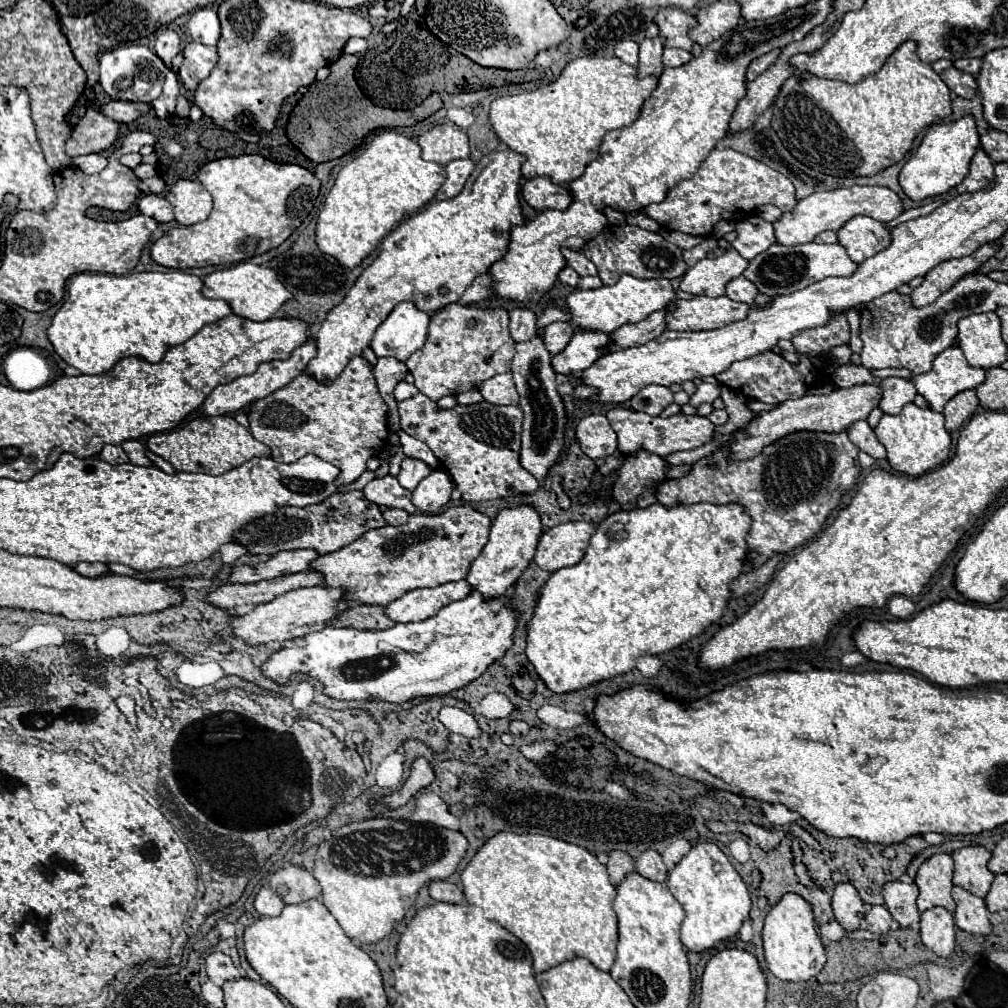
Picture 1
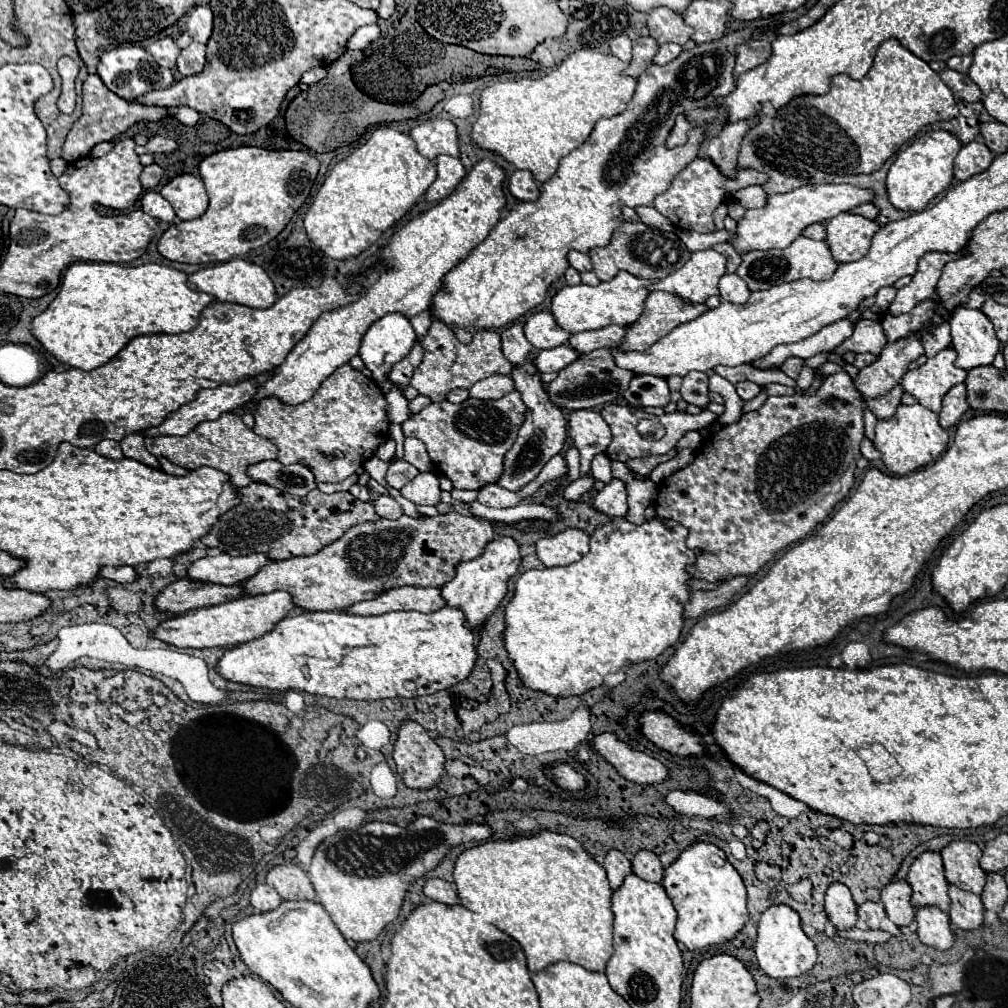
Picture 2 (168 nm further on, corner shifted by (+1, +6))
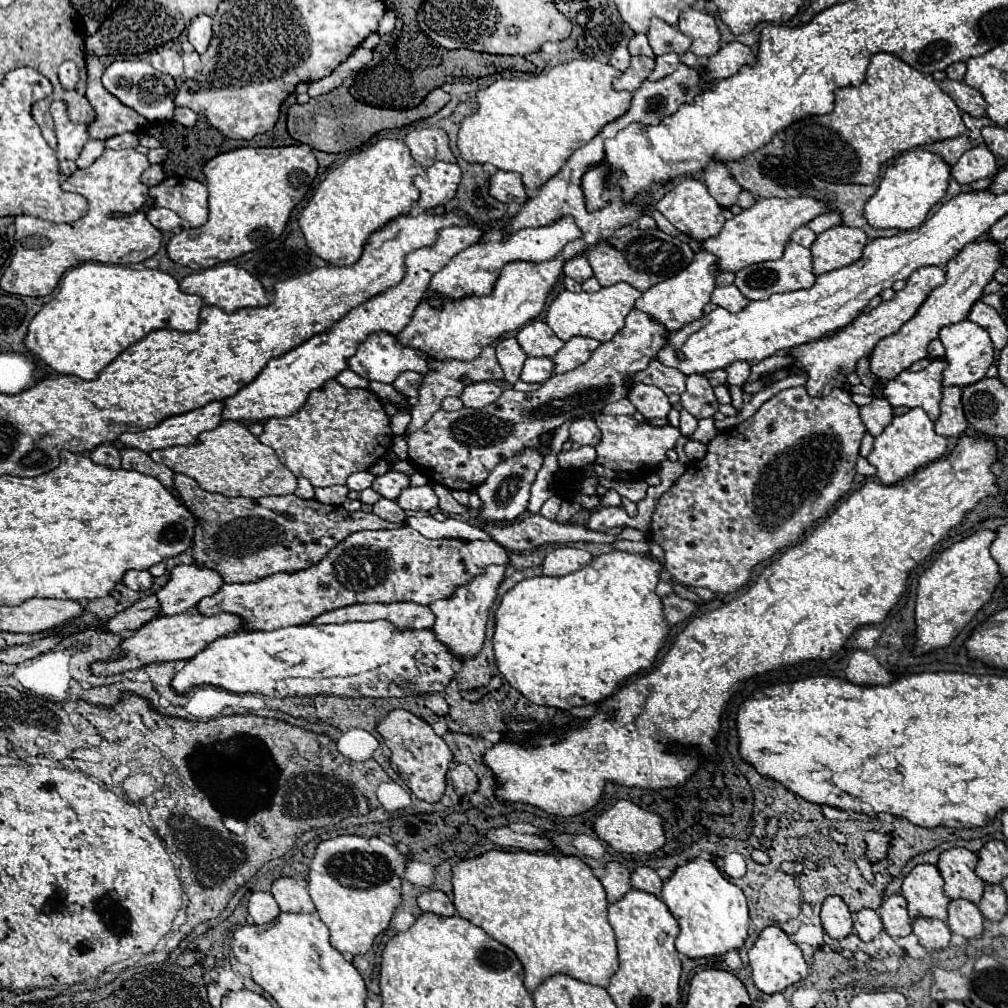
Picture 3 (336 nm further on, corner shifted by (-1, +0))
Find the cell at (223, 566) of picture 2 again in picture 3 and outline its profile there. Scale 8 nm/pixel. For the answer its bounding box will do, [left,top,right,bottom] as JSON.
[155,564,223,616]

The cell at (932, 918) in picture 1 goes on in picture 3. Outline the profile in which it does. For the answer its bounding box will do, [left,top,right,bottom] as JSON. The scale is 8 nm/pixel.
[913,918,951,950]

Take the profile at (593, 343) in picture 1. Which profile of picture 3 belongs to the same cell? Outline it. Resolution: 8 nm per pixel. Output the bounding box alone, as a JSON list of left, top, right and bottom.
[521,358,553,384]

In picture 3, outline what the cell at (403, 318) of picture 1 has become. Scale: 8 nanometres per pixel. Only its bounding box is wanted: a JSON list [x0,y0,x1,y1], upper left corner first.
[347,332,431,384]

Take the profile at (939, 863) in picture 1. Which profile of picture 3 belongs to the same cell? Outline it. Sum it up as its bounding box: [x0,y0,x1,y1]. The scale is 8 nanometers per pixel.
[901,864,949,920]

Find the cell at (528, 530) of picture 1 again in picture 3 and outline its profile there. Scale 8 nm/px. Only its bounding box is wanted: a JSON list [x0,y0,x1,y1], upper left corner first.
[429,566,507,658]

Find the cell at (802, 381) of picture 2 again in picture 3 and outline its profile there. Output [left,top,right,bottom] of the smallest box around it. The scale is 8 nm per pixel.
[649,386,863,594]

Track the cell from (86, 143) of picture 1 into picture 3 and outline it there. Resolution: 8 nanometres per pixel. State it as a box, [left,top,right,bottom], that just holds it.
[87,54,147,138]

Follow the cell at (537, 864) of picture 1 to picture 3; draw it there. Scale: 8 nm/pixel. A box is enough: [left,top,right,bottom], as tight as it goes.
[453,850,619,992]

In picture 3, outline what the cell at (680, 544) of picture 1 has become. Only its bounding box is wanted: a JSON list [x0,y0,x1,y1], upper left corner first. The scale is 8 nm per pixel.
[493,550,667,710]

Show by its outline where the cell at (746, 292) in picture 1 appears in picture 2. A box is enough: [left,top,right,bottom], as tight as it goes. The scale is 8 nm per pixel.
[719,274,751,304]

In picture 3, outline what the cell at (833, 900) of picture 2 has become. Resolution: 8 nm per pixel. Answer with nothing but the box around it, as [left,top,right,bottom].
[821,896,853,940]

